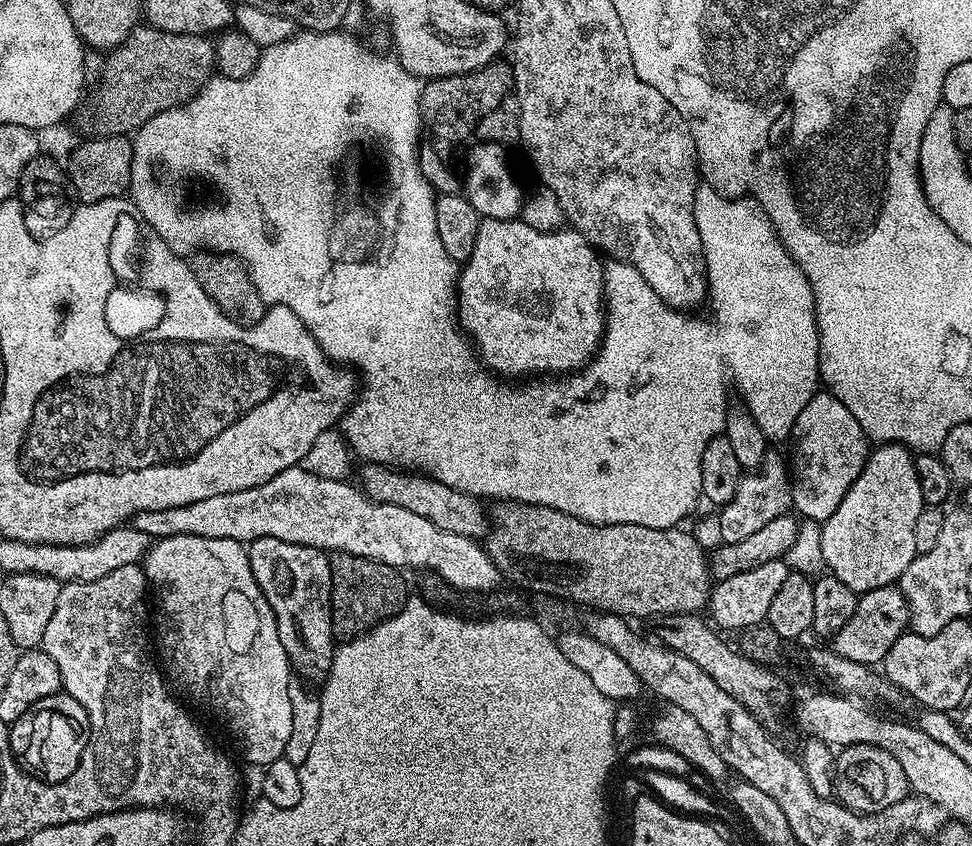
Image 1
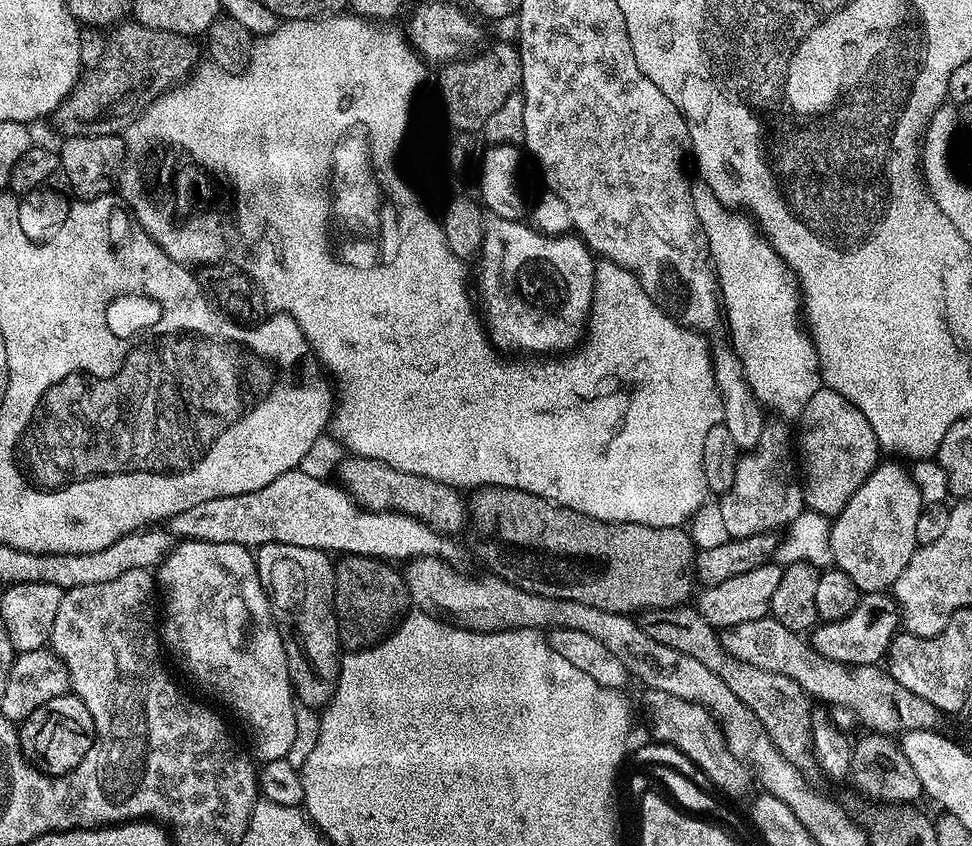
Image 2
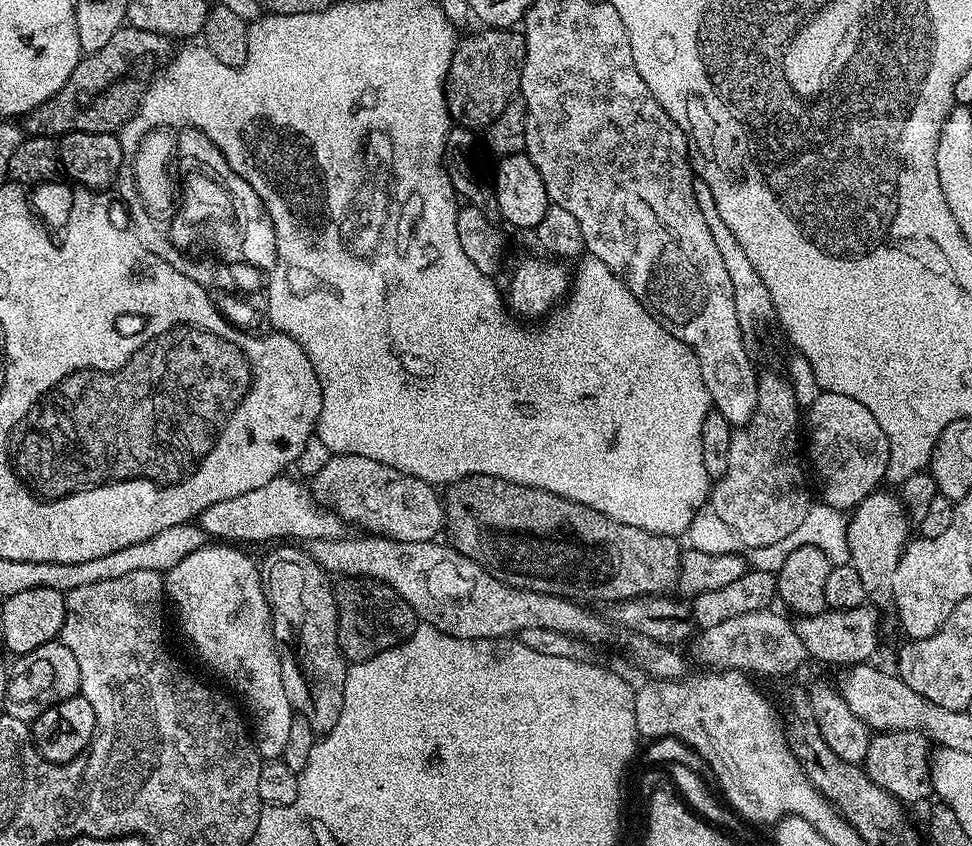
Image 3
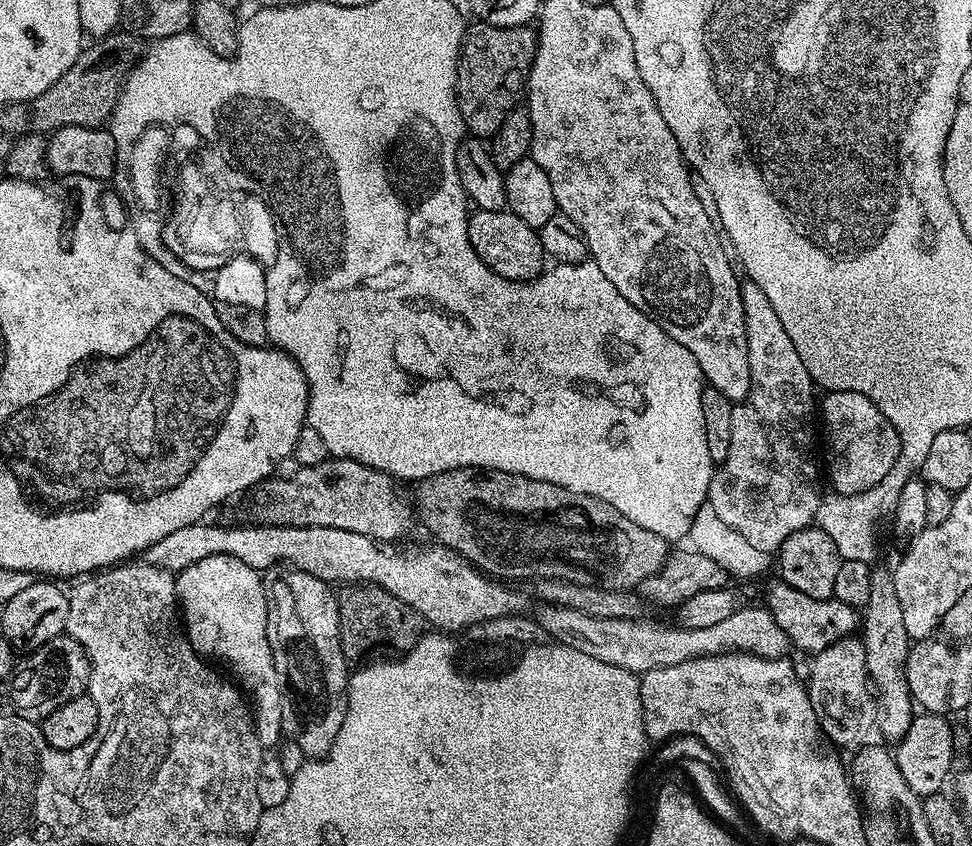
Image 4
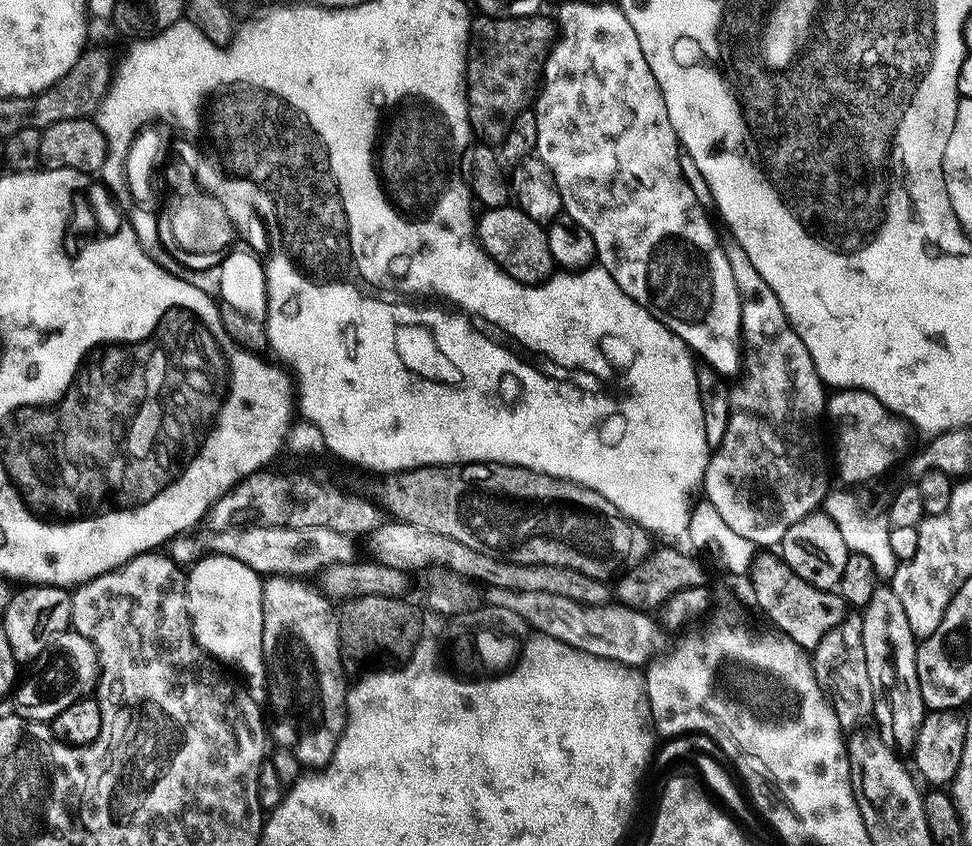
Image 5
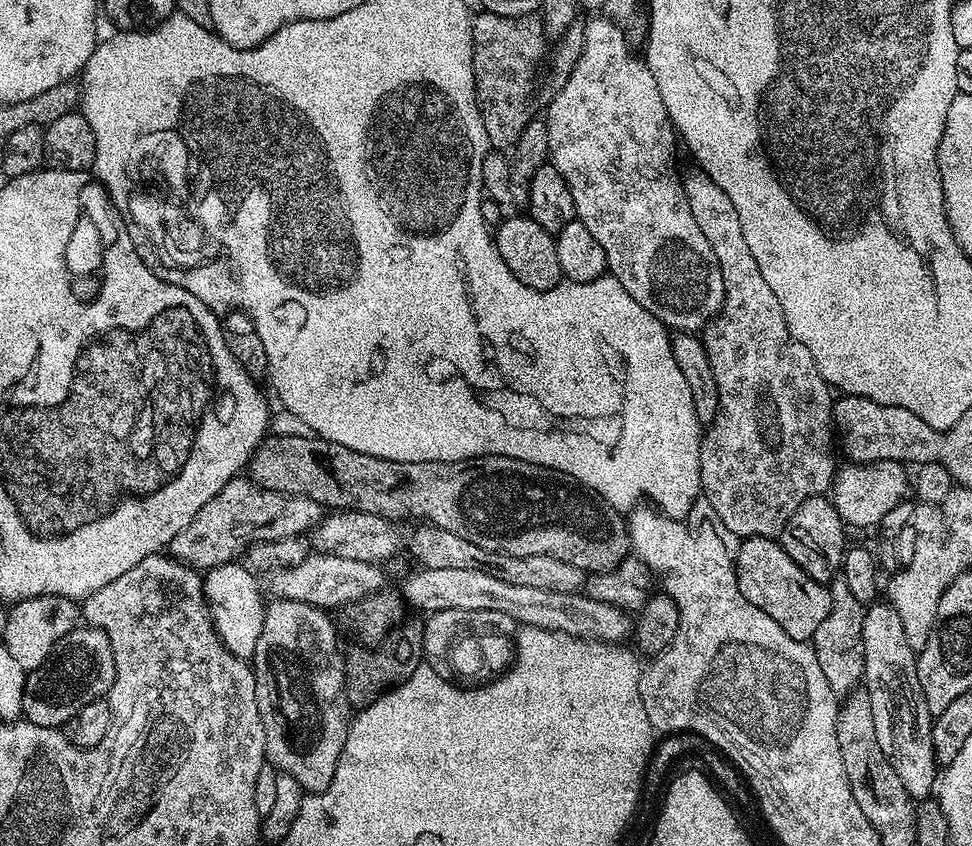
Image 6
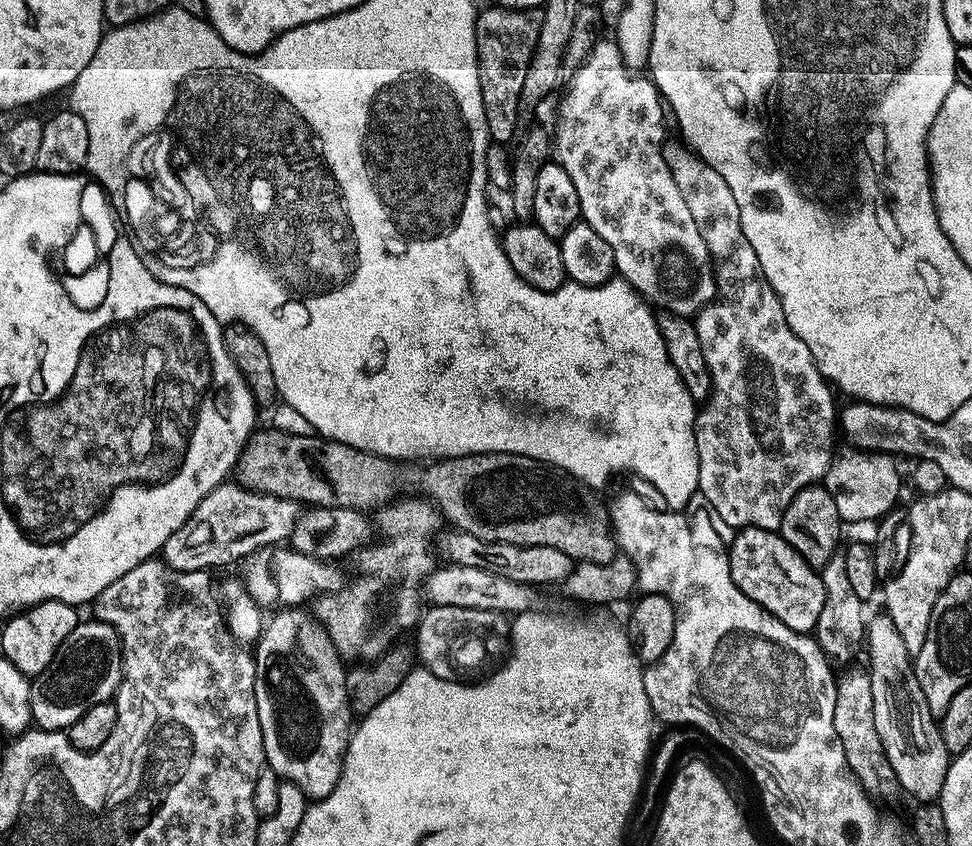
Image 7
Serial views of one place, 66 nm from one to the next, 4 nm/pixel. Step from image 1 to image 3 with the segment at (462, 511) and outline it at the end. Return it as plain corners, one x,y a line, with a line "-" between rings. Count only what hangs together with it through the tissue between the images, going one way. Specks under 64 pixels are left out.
333,454
330,462
318,470
318,474
310,477
310,491
313,500
323,508
330,508
345,525
357,524
357,529
367,530
372,534
383,534
393,540
406,542
422,542
436,540
445,531
446,517
444,502
433,485
426,483
422,478
414,478
402,470
394,470
394,466
386,466
382,462
374,462
374,458
362,458
358,454
345,456

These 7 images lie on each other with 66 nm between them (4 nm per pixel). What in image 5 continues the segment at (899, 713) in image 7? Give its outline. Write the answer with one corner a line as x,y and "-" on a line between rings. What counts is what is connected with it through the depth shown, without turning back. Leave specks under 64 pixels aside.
878,586
874,598
862,610
862,647
866,650
866,674
870,674
875,731
894,750
915,749
916,735
926,715
916,669
918,641
910,630
906,609
891,587

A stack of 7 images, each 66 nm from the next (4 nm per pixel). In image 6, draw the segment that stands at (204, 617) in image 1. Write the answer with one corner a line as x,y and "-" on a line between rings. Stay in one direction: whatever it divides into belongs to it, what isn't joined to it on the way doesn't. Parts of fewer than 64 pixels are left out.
233,562
217,568
209,568
203,573
204,598
212,614
212,623
220,641
240,660
251,661
256,653
258,638
262,634
266,600
256,590
256,582
243,563

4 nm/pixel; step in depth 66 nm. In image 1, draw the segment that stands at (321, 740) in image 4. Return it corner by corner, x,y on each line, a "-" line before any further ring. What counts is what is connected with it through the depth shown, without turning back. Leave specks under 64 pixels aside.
258,538
247,545
250,570
270,602
278,626
278,638
288,655
293,673
305,681
325,679
332,669
332,656
338,647
332,634
332,571
328,561
329,553
319,548
302,546
294,542
282,542
282,538

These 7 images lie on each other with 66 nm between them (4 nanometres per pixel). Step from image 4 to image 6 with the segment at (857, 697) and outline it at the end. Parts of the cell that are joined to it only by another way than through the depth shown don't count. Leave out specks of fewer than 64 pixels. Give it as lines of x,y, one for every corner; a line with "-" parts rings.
843,578
831,581
830,614
826,614
826,622
818,626
818,630
810,641
816,651
818,664
822,666
822,674
826,674
826,682
836,691
837,697
843,698
850,692
855,692
864,678
864,639
862,626
866,605
858,602
854,594
850,594
850,586
846,586

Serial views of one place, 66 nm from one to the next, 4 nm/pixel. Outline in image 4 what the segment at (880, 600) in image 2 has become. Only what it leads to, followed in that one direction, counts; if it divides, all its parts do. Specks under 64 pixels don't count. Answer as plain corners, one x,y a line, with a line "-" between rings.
775,582
768,588
768,601
766,607
769,614
782,626
788,635
788,643
793,649
801,648
807,654
815,654
826,650
836,640
842,640
853,635
858,628
857,609
843,604
835,598
819,600
810,598
810,594
802,594
802,590
794,590
794,586
783,582

